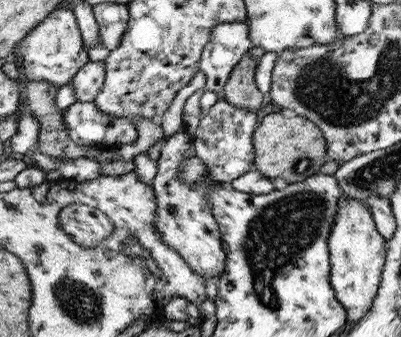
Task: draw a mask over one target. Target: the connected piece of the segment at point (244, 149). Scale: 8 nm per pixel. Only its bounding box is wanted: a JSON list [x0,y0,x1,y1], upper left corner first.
[191,101,257,185]

